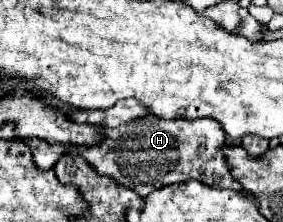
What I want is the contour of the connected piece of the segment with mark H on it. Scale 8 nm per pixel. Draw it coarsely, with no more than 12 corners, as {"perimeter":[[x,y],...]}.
{"perimeter":[[137,118],[97,146],[25,138],[39,170],[79,154],[141,198],[197,178],[241,190],[213,118]]}

